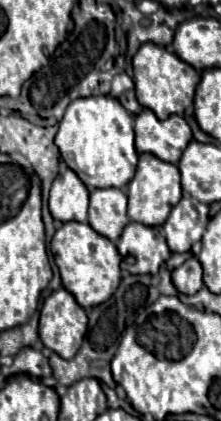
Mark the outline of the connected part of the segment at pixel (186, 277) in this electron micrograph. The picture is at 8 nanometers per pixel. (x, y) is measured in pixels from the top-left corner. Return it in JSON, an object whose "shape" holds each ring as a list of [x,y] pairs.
{"shape":[[[195,255],[173,271],[173,283],[185,295],[195,295],[203,287],[203,267]]]}

